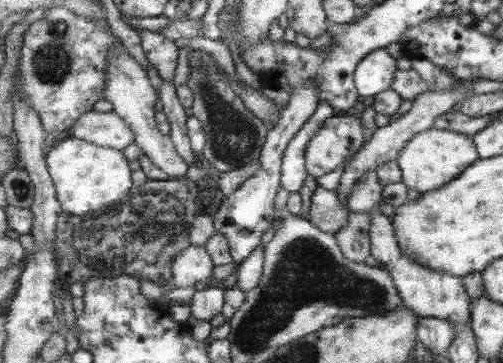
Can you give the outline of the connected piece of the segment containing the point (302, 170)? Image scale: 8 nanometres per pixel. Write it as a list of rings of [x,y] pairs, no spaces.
[[[321,102],[315,114],[291,140],[282,166],[282,187],[290,193],[301,191],[301,187],[305,183],[303,180],[310,175],[306,169],[306,150],[309,140],[317,133],[317,129],[323,127],[324,117],[333,117],[336,114],[337,111],[331,103]]]

